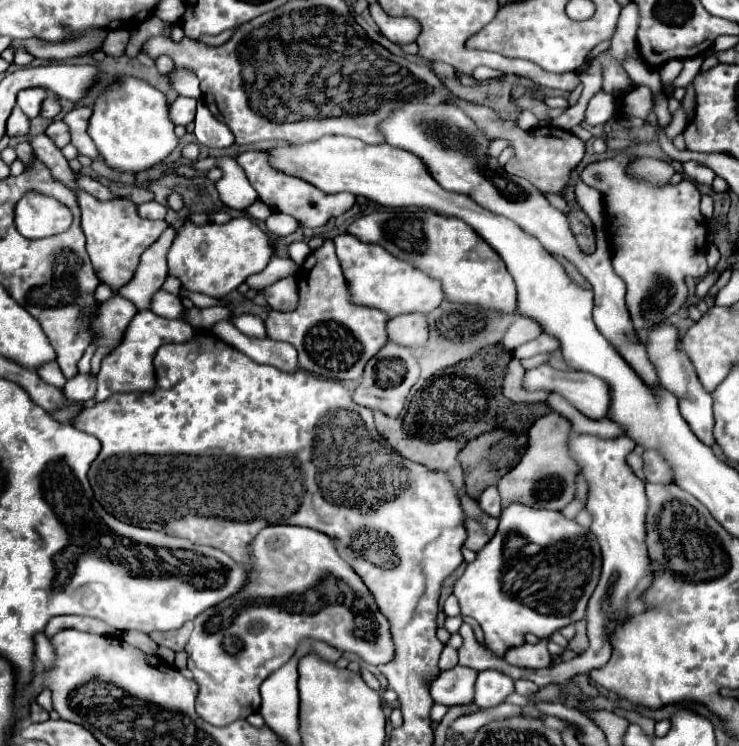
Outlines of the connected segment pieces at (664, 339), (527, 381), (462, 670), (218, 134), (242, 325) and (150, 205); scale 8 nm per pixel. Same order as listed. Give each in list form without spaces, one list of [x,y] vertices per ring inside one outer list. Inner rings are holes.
[[[669,320],[659,322],[655,326],[651,326],[649,330],[649,338],[647,338],[647,356],[657,372],[659,382],[673,392],[679,398],[679,410],[681,416],[687,420],[689,428],[693,430],[693,434],[707,446],[715,444],[713,438],[713,400],[711,394],[703,388],[703,384],[699,382],[699,376],[695,372],[695,368],[691,366],[691,358],[679,350],[679,330],[675,324],[671,324]]]
[[[549,364],[527,370],[523,376],[525,390],[545,390],[563,396],[589,418],[607,416],[609,390],[601,378],[575,370],[555,370]]]
[[[457,664],[455,668],[439,674],[435,684],[431,684],[431,696],[435,702],[447,706],[471,704],[475,678],[477,678],[477,670]]]
[[[201,98],[197,100],[197,116],[193,124],[195,124],[195,136],[199,144],[207,148],[226,148],[235,142],[235,136],[231,134],[231,130],[209,114]]]
[[[241,314],[241,316],[233,316],[231,322],[235,324],[235,328],[239,328],[243,334],[253,336],[253,338],[265,338],[265,326],[263,320],[259,316],[253,314]]]
[[[155,200],[151,202],[145,202],[145,204],[139,204],[139,216],[141,218],[149,218],[149,220],[163,220],[165,218],[165,212],[167,208]]]

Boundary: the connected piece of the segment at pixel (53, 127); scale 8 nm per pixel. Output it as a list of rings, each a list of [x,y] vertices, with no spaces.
[[[53,120],[53,122],[47,126],[45,134],[47,134],[47,136],[53,140],[53,144],[59,146],[59,148],[63,148],[63,146],[67,146],[67,144],[71,142],[67,124],[65,124],[63,120]]]

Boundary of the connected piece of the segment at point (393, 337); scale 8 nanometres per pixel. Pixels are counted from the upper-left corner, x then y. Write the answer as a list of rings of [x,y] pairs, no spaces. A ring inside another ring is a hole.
[[[403,314],[397,318],[391,318],[387,322],[387,336],[389,342],[395,342],[399,346],[417,348],[427,342],[427,322],[421,314]]]

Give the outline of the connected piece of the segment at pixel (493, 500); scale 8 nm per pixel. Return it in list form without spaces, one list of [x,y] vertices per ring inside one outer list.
[[[495,486],[483,490],[483,492],[479,494],[477,502],[479,502],[479,506],[481,506],[481,510],[483,510],[485,514],[495,516],[495,518],[499,516],[499,512],[501,512],[501,510],[499,510],[499,492],[497,492]]]

